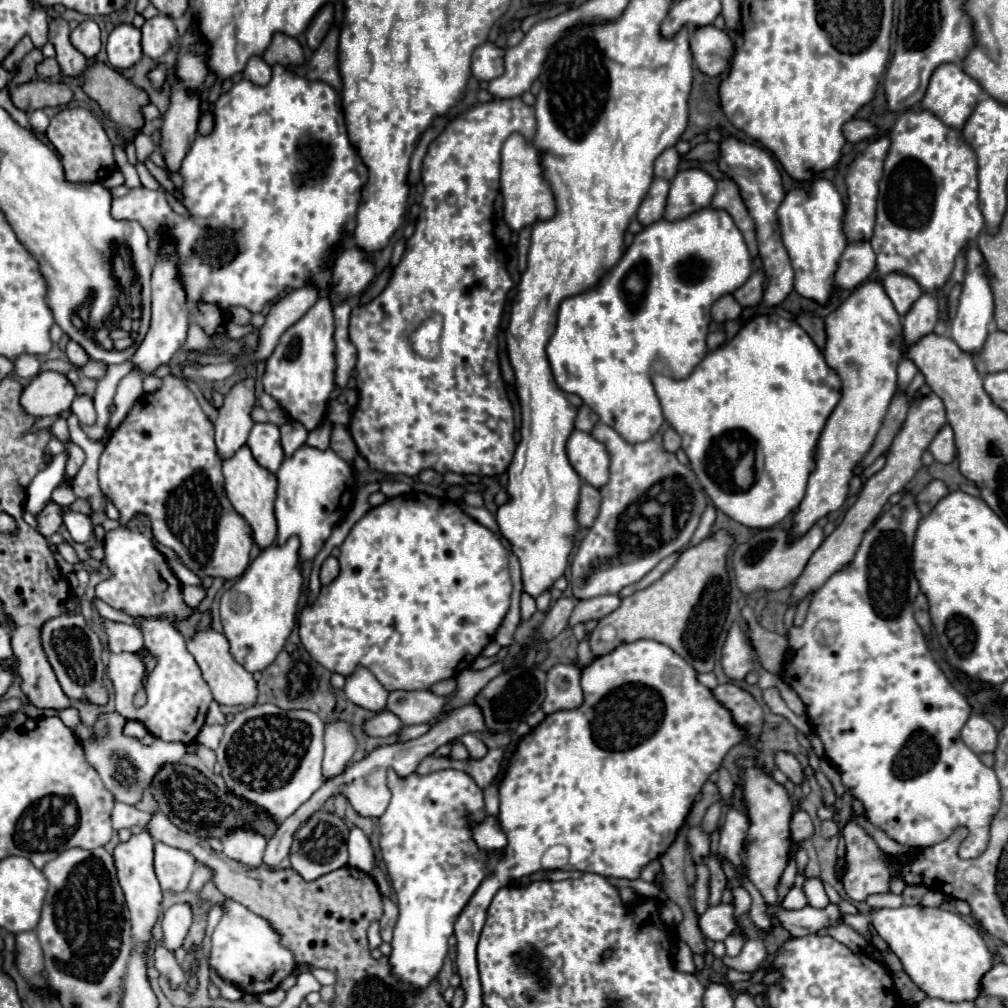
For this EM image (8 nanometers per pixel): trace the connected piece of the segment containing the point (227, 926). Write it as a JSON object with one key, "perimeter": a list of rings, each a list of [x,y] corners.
{"perimeter":[[[240,906],[240,910],[224,910],[224,916],[218,922],[212,934],[210,966],[222,978],[234,982],[240,990],[258,996],[262,992],[274,990],[286,976],[290,976],[296,968],[296,962],[292,952],[280,948],[278,934],[270,928],[270,924]]]}

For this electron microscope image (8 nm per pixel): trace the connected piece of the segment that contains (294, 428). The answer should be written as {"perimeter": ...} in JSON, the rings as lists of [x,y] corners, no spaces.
{"perimeter":[[[288,420],[284,426],[280,426],[280,438],[282,438],[282,448],[284,456],[290,458],[298,448],[306,444],[306,428],[302,424],[296,424],[294,420]]]}

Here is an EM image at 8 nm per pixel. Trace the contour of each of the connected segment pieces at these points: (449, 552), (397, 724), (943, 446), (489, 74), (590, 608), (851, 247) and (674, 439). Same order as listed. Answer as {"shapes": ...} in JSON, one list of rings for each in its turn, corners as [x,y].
{"shapes":[[[[408,492],[402,496],[390,498],[384,504],[368,510],[364,514],[364,518],[354,524],[348,538],[342,542],[340,556],[338,556],[338,560],[340,560],[338,578],[334,582],[330,582],[328,586],[322,586],[314,604],[306,606],[300,612],[300,618],[298,618],[300,642],[306,648],[306,652],[332,674],[342,674],[348,678],[352,672],[356,672],[358,666],[364,666],[378,678],[378,682],[388,692],[430,690],[430,686],[434,686],[442,680],[456,678],[462,670],[466,670],[480,656],[484,646],[488,646],[494,640],[494,634],[510,608],[512,580],[510,580],[510,572],[508,572],[508,556],[510,556],[510,552],[502,546],[502,542],[498,540],[498,536],[492,530],[488,530],[486,526],[472,520],[456,502],[452,502],[448,498],[434,498],[424,492]]],[[[384,710],[384,712],[376,714],[372,720],[366,722],[364,732],[368,736],[390,736],[390,734],[400,732],[400,728],[402,728],[400,718],[396,714],[392,714],[392,712]]],[[[946,424],[938,436],[930,444],[930,452],[940,464],[950,464],[956,458],[956,446],[954,446],[954,434],[952,428]]],[[[484,42],[472,54],[472,74],[478,80],[490,82],[504,72],[504,50],[494,42]]],[[[596,596],[590,600],[580,600],[580,602],[576,602],[576,608],[570,616],[568,626],[574,626],[578,622],[588,622],[592,618],[600,620],[600,618],[608,616],[610,612],[614,612],[618,608],[618,604],[620,604],[618,596]]],[[[870,240],[850,242],[840,258],[840,268],[836,272],[836,286],[852,290],[864,282],[876,268],[876,254]]],[[[668,428],[664,432],[664,450],[666,452],[676,452],[678,448],[680,448],[680,436],[672,428]]]]}

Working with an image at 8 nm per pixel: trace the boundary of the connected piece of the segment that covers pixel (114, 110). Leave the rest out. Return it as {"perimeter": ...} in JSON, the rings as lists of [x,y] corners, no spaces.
{"perimeter":[[[92,62],[86,66],[86,70],[80,76],[68,76],[62,78],[66,84],[76,84],[80,86],[94,102],[100,104],[104,116],[108,116],[110,120],[114,120],[120,126],[120,134],[124,140],[132,140],[136,130],[140,130],[140,126],[144,124],[144,118],[140,114],[140,108],[144,104],[148,104],[148,96],[144,90],[138,90],[132,82],[124,80],[114,68],[106,66],[104,62]]]}

